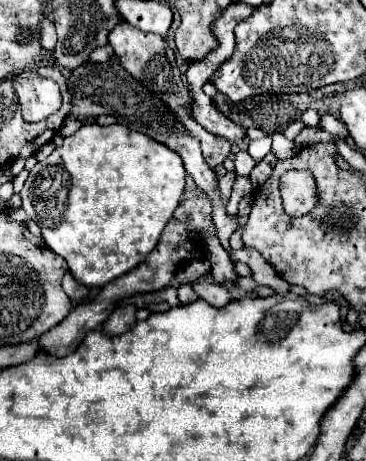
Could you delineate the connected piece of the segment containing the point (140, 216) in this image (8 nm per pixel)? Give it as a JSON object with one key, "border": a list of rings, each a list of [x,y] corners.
{"border":[[[85,124],[73,136],[67,136],[47,160],[37,162],[31,168],[31,174],[21,190],[21,208],[37,222],[45,244],[65,258],[69,272],[79,284],[105,286],[143,262],[143,258],[155,248],[165,224],[179,206],[185,178],[187,172],[179,154],[167,146],[139,132],[127,130],[123,124]]]}

